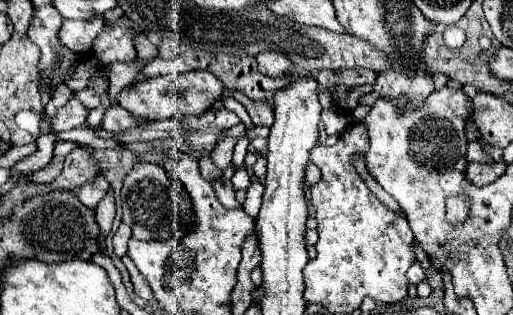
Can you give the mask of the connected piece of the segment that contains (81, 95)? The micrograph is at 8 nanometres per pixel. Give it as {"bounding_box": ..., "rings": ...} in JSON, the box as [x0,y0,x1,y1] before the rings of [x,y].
{"bounding_box":[76,87,102,109],"rings":[[[88,87],[88,89],[78,91],[76,95],[78,95],[78,99],[82,99],[82,103],[86,103],[86,107],[90,107],[90,109],[100,107],[100,103],[102,103],[100,93],[98,93],[98,91],[94,91],[94,89],[90,89],[90,87]]]}

